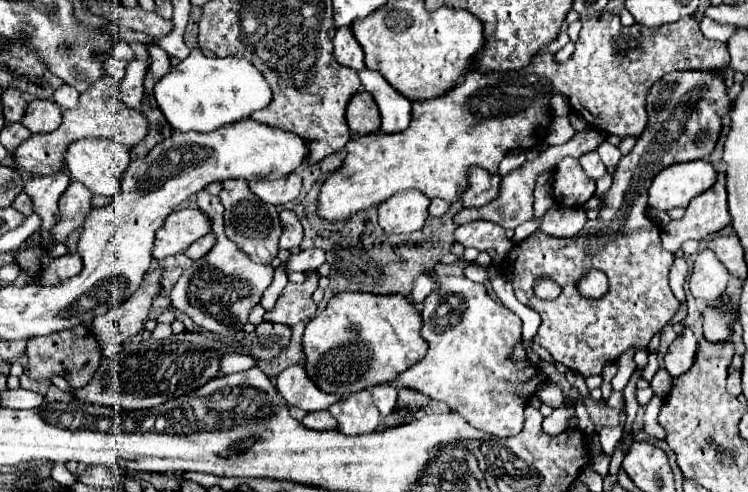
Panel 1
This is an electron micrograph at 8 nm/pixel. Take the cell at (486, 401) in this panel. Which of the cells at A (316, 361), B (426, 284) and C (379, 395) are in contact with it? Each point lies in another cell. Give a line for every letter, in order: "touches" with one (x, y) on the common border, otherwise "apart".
A: touches (423, 339)
B: touches (432, 291)
C: touches (393, 386)

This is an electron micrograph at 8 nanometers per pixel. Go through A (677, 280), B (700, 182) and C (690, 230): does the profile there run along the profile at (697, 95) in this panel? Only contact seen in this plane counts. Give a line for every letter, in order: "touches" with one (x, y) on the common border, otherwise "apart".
A: touches (669, 284)
B: touches (666, 167)
C: touches (662, 243)

